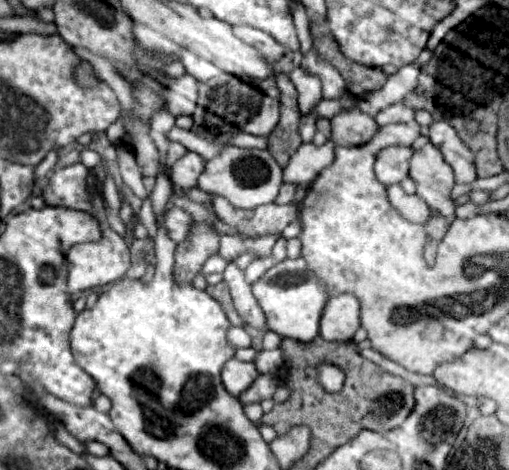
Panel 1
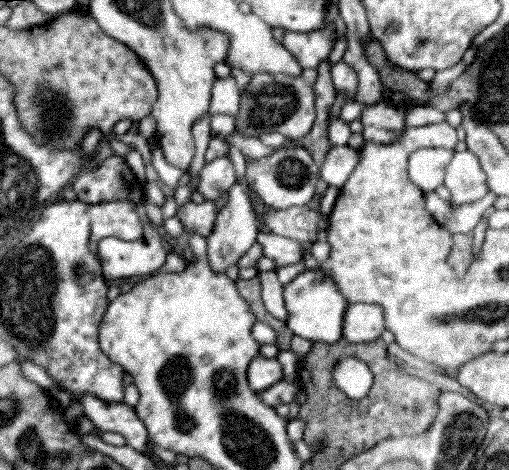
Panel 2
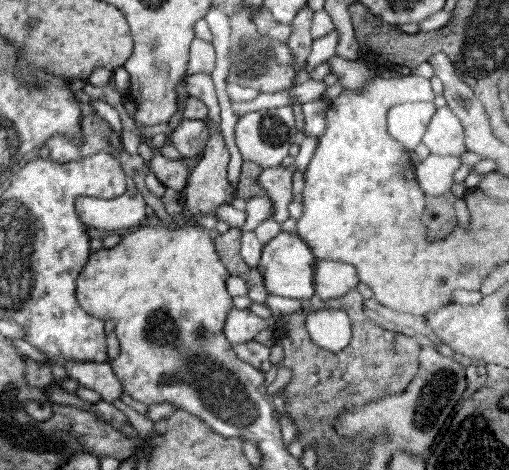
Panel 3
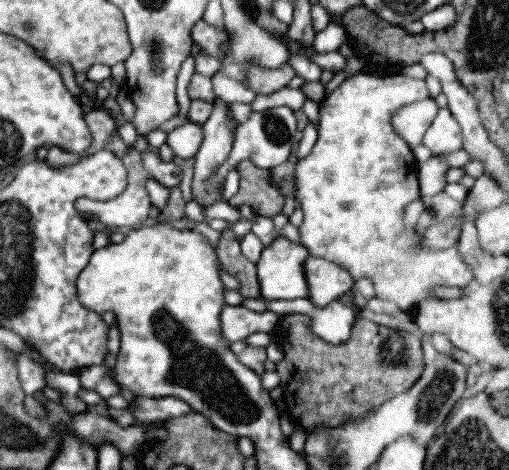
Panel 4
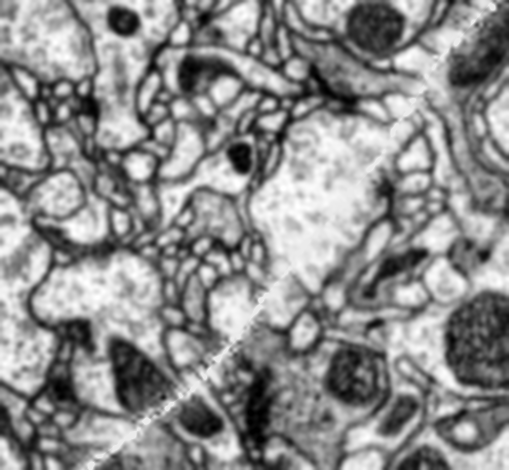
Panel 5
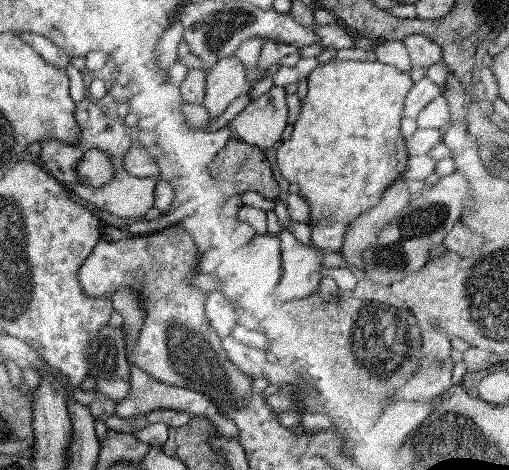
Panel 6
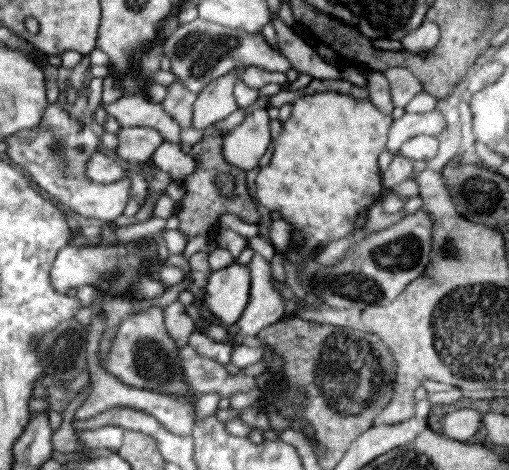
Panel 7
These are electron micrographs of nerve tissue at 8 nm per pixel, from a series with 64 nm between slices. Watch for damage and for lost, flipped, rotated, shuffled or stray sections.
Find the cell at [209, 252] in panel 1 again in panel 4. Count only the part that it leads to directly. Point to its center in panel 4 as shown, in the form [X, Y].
[219, 137]

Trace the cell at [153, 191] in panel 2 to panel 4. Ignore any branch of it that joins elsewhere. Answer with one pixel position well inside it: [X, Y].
[129, 134]

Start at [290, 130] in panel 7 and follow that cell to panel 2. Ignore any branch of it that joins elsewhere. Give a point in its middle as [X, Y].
[386, 250]

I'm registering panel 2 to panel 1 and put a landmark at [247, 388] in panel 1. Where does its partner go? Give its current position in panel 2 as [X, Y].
[274, 388]

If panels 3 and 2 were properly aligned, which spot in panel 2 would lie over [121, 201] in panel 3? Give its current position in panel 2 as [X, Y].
[143, 245]

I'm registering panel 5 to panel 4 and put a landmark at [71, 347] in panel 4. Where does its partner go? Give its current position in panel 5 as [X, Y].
[21, 365]

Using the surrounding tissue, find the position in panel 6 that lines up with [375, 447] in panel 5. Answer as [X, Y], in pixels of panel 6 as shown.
[407, 407]

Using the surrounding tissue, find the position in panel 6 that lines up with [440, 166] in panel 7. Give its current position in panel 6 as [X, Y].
[460, 130]

